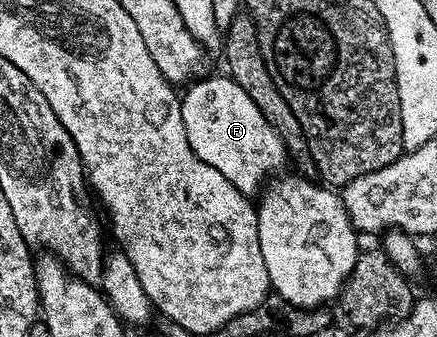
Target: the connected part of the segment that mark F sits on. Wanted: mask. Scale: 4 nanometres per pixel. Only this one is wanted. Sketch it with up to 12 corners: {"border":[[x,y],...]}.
{"border":[[234,79],[181,96],[188,145],[254,197],[286,146]]}

